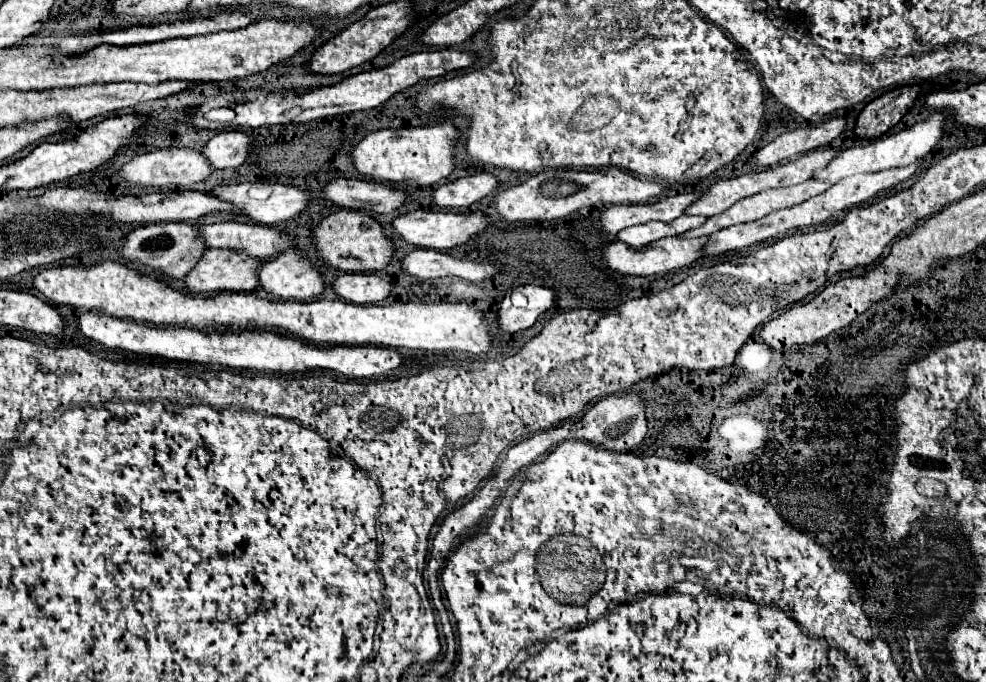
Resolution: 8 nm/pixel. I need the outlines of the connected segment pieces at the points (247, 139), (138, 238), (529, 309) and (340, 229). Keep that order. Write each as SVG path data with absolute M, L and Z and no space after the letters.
M221 131L203 149L203 155L217 169L235 169L245 163L255 137L243 131Z
M157 223L157 225L147 225L147 227L139 227L139 229L131 231L123 241L121 257L125 257L127 261L143 263L155 271L163 271L165 277L181 279L199 263L205 249L207 247L203 245L203 237L195 225L191 225L191 223Z
M519 285L505 295L499 307L499 325L507 333L529 329L541 313L553 307L557 293L549 287Z
M341 209L339 213L329 215L323 223L315 229L315 241L321 251L321 257L327 265L347 271L347 273L369 273L385 269L395 253L393 241L383 233L379 221L363 211L349 211Z

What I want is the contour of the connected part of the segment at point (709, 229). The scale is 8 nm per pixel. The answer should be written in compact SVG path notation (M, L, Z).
M807 181L803 185L795 185L795 187L787 187L787 189L765 189L763 193L759 193L755 197L737 201L735 207L727 209L725 213L709 217L705 225L701 225L699 229L691 229L691 233L685 233L683 237L709 237L709 235L717 233L719 229L757 221L777 209L785 209L785 207L803 203L807 199L823 193L827 187L831 187L831 183L827 183L827 181Z

